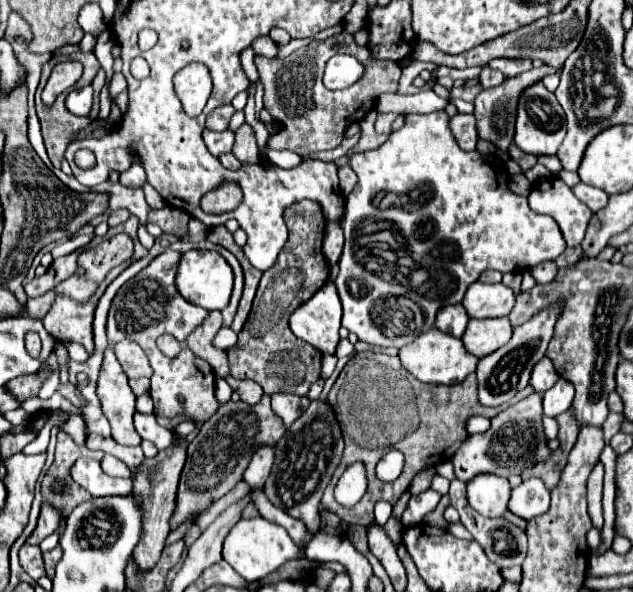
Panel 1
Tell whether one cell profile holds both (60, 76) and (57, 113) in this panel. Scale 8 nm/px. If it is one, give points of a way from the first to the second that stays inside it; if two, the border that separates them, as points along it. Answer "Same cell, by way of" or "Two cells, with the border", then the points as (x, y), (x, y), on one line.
Two cells, with the border (55, 61), (47, 84), (42, 91), (41, 98), (45, 105), (53, 105), (55, 99), (60, 95)

